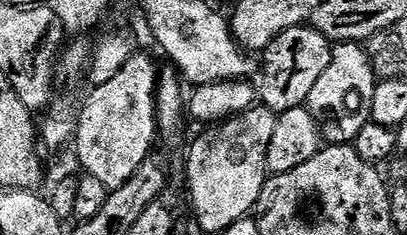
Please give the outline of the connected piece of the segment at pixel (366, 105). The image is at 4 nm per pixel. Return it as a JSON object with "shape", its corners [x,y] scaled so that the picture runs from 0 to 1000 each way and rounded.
{"shape":[[[828,183],[816,196],[808,277],[789,311],[779,362],[769,362],[752,430],[752,464],[774,502],[784,570],[806,613],[870,613],[877,566],[912,519],[916,464],[916,379],[926,323],[899,196],[882,183]]]}

